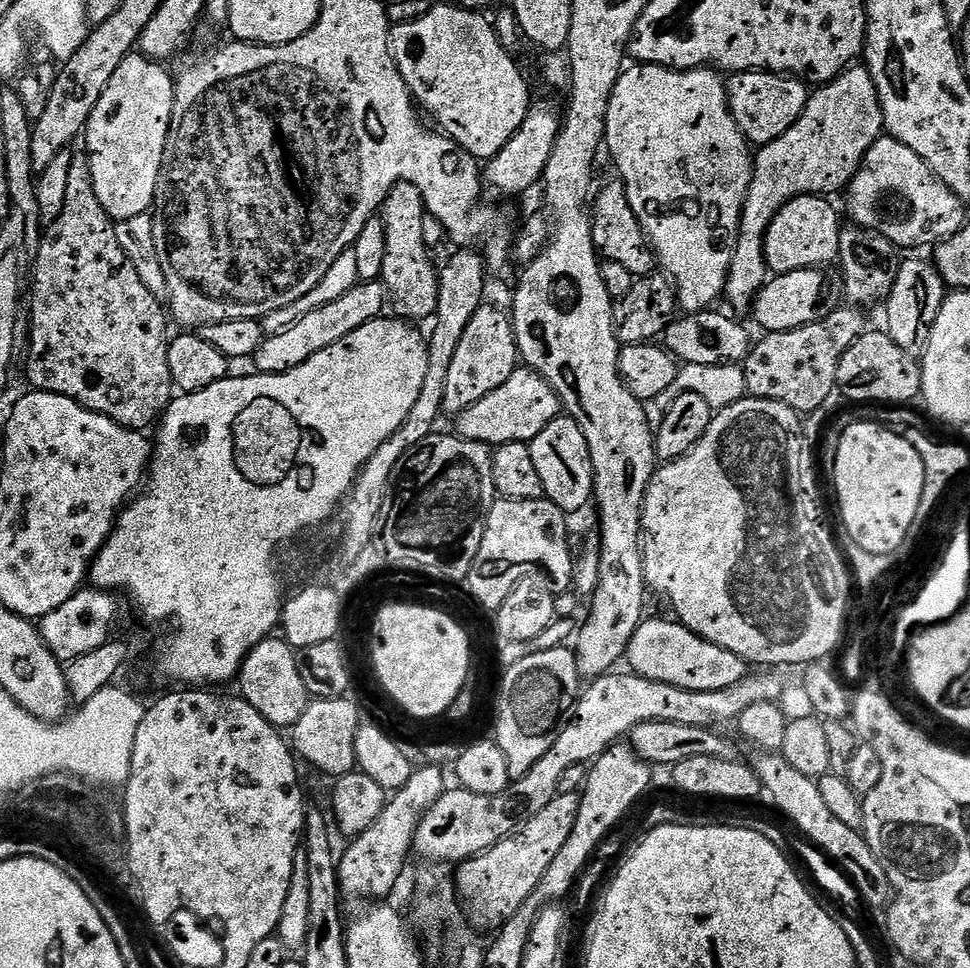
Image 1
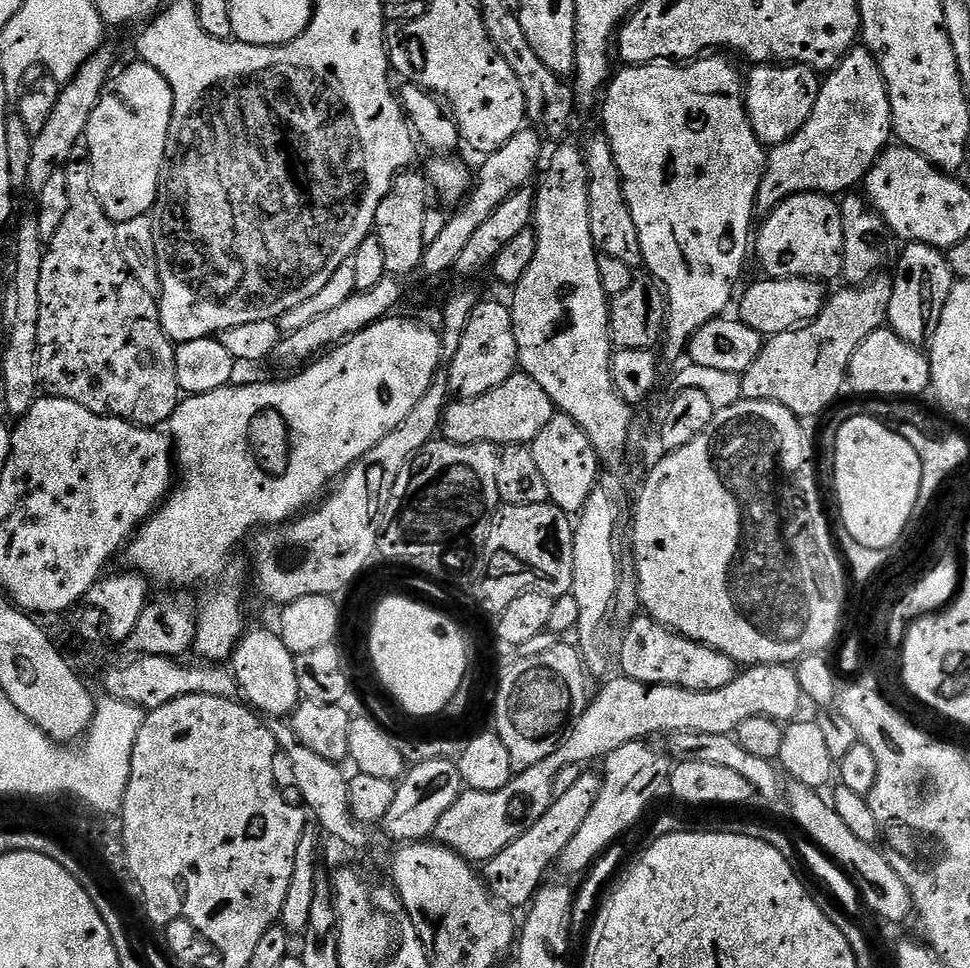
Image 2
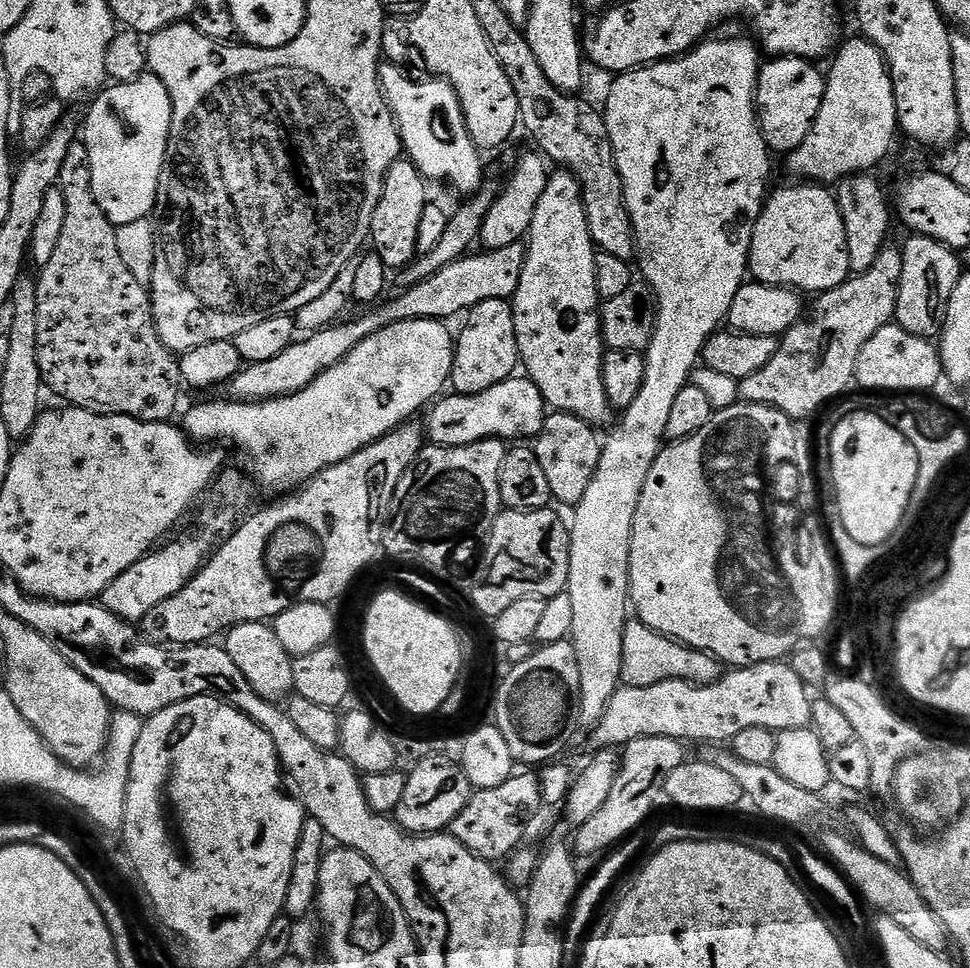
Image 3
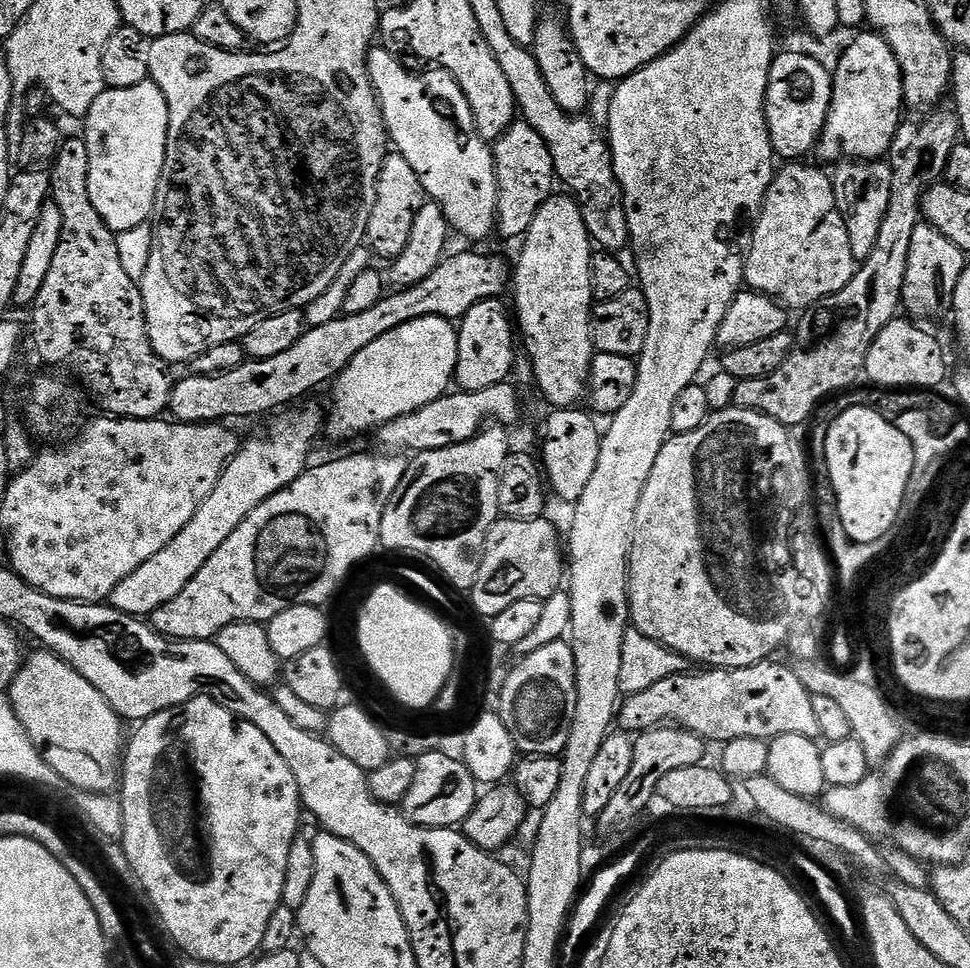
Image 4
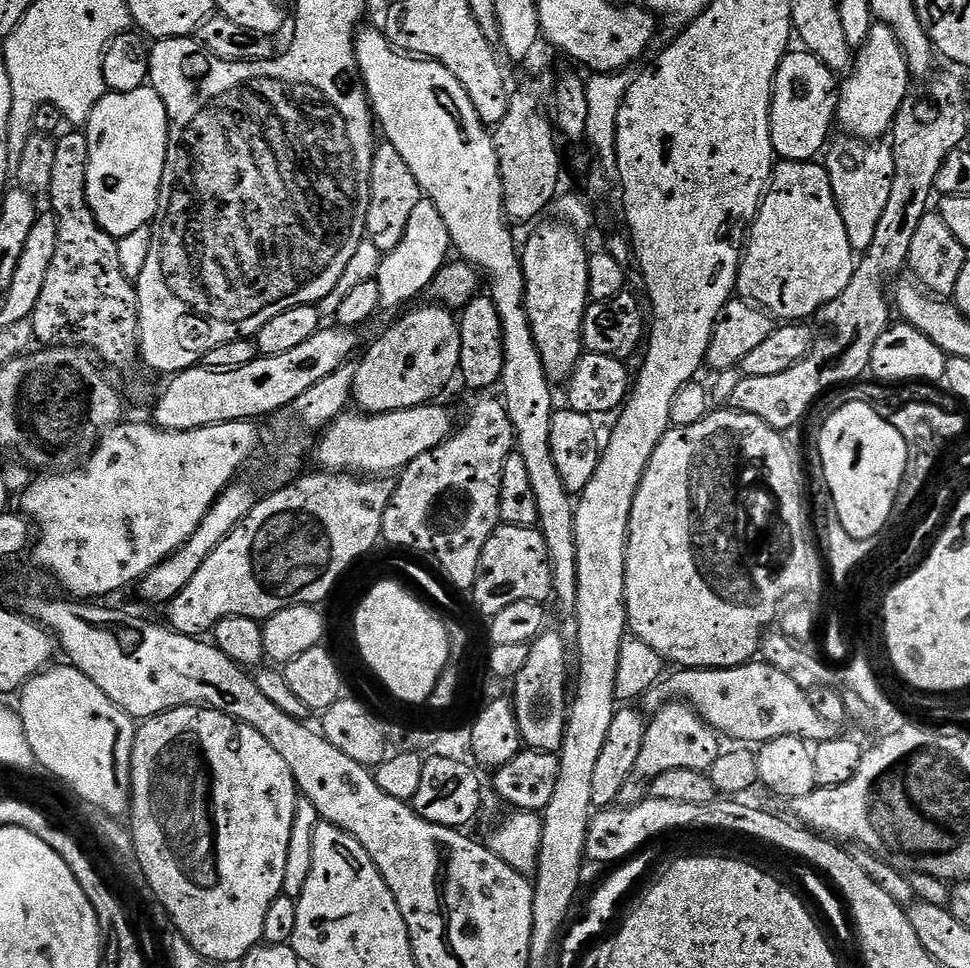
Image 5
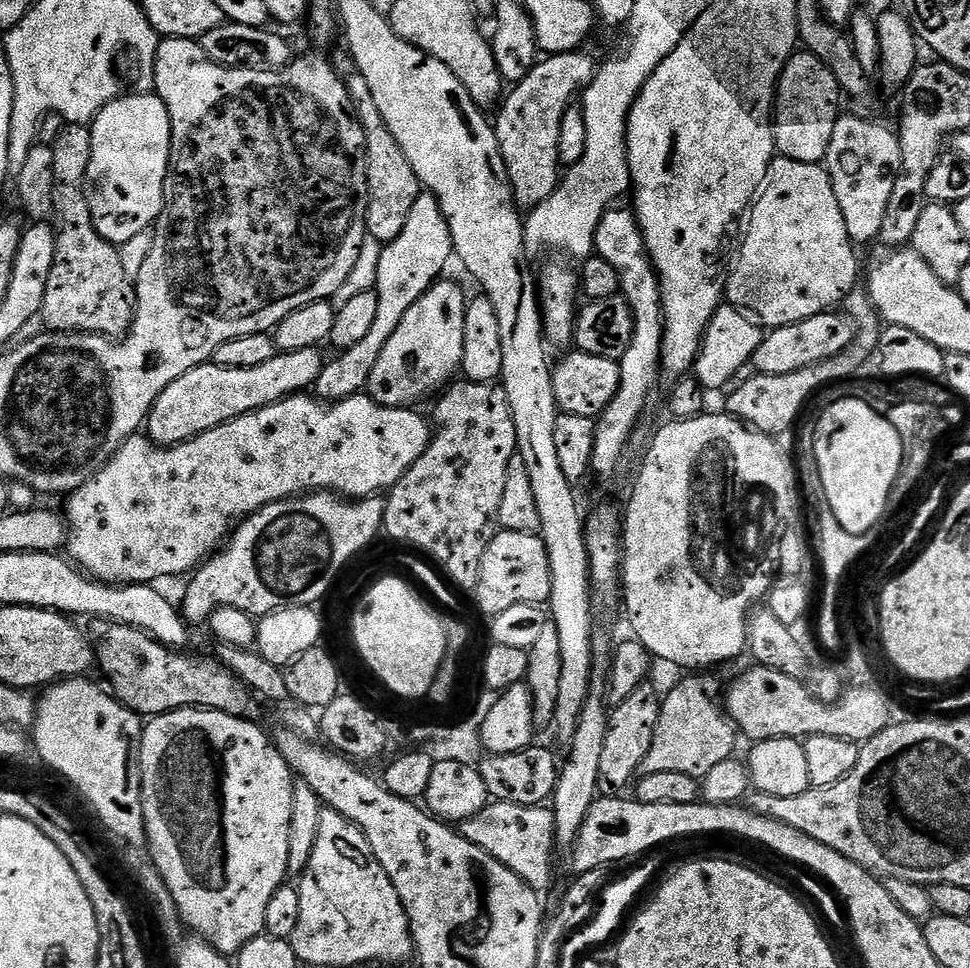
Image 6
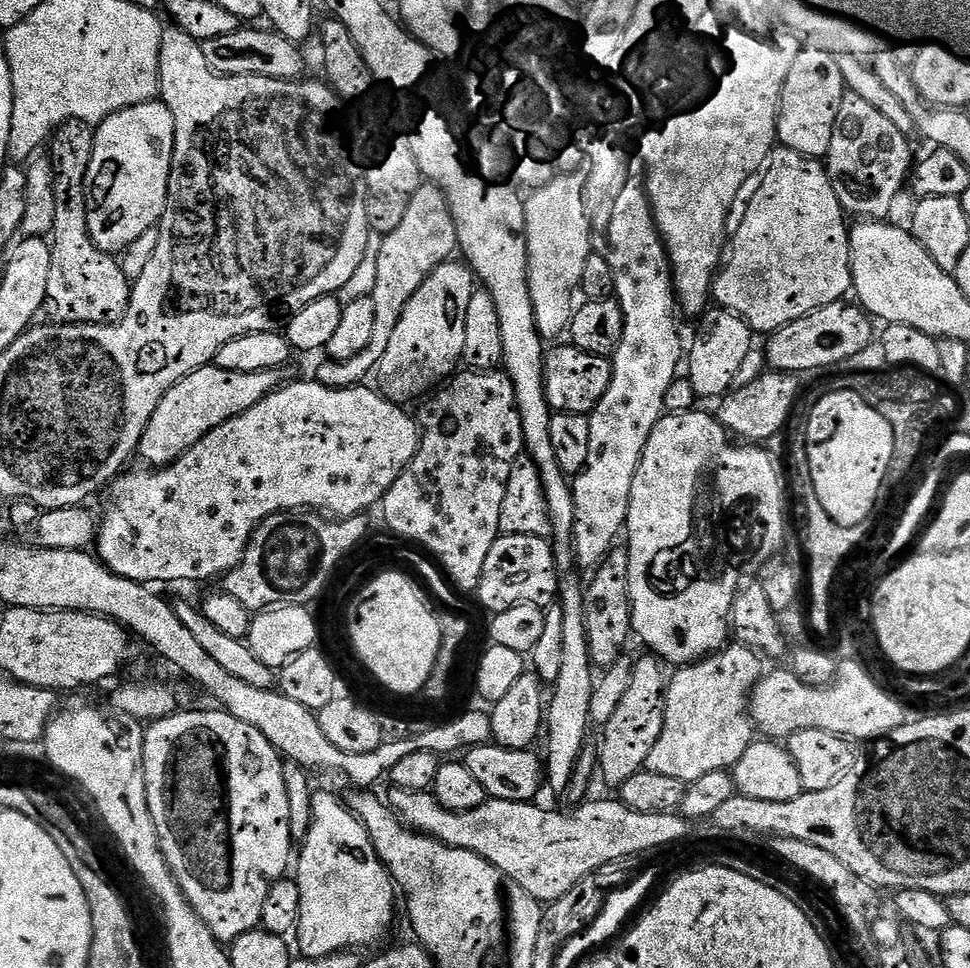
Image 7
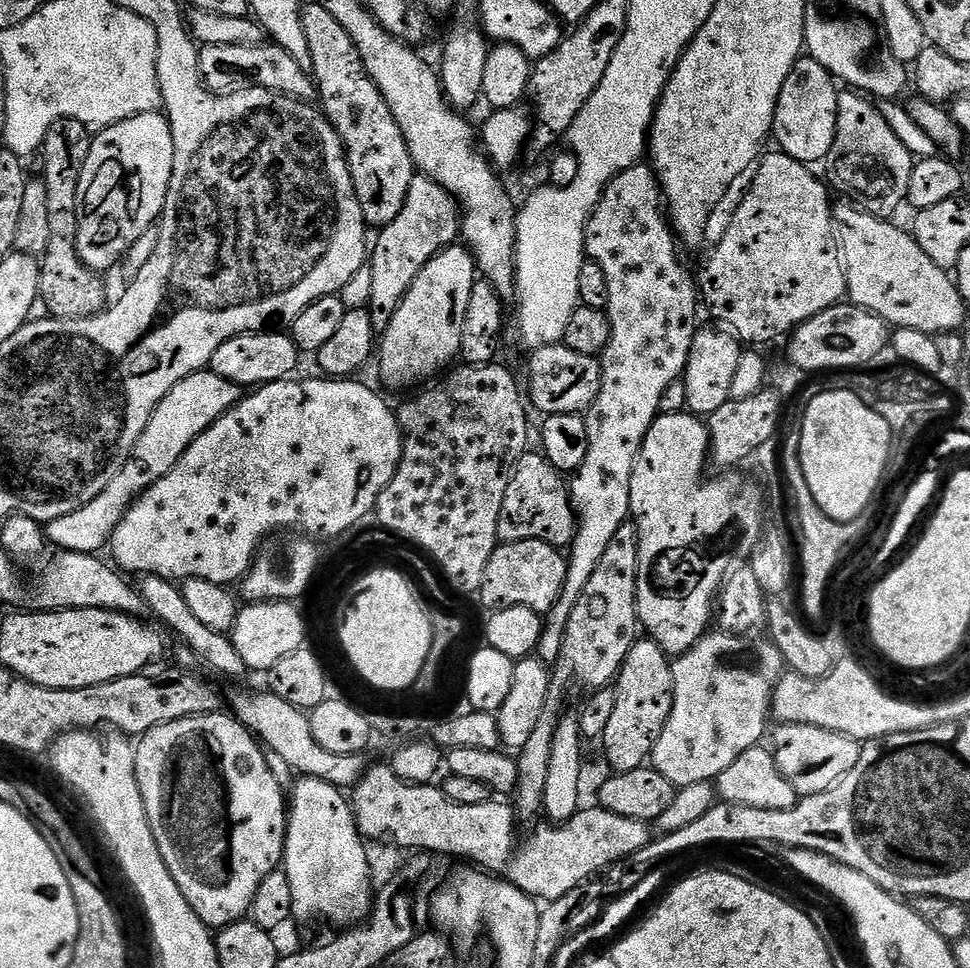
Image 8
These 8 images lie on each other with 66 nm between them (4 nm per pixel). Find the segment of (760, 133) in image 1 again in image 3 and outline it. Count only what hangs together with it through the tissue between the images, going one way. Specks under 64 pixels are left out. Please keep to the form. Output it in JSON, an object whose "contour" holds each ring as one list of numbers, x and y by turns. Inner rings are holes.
{"contour":[[778,56,761,63,760,77,756,83,756,106,760,133,768,143,769,152,787,154,798,146,802,146,802,142,806,142,806,134,810,134,810,130,814,126,814,118,818,118,818,110,822,106,824,97,826,76,823,71,819,72,816,68,819,67,813,61,804,60,801,56]]}

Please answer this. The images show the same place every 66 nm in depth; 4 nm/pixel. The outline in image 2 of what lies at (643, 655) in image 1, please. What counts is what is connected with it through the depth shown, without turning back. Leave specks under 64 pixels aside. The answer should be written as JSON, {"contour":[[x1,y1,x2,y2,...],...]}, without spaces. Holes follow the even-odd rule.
{"contour":[[647,614,637,615,627,621,624,637,620,640,620,668,619,671,626,678,634,678,634,682,646,682,658,686,678,686,686,690,722,690,722,686,730,686,738,674,738,665,726,654,714,650,710,646,700,644,697,640,686,638,680,632,673,632,664,624,652,619]]}

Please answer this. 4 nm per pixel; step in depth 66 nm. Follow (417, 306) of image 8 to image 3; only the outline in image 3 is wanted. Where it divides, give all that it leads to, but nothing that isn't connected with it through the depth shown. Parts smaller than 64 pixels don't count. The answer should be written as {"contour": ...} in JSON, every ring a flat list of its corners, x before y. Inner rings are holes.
{"contour":[[439,320,394,322,374,334,370,334,370,338,358,342,358,346,354,346,354,350,350,350,350,354,346,354,340,362,334,366,330,366,322,374,318,374,316,380,307,384,301,392,295,392,289,396,279,396,273,400,243,402,235,398,227,398,228,400,212,400,209,404,196,404,184,416,184,424,182,423,183,431,196,442,224,442,220,440,229,440,234,447,240,448,245,462,248,463,249,470,252,471,253,478,262,487,269,488,272,492,280,492,276,494,287,494,299,488,306,481,315,478,322,470,326,470,330,466,334,466,338,462,350,458,368,444,372,444,376,440,381,440,387,432,392,432,395,428,400,427,401,424,411,421,415,417,412,416,415,412,421,411,420,413,423,413,449,387,452,378,452,359,454,358,456,349,454,347,454,332,451,332,448,327,449,325,447,323]]}

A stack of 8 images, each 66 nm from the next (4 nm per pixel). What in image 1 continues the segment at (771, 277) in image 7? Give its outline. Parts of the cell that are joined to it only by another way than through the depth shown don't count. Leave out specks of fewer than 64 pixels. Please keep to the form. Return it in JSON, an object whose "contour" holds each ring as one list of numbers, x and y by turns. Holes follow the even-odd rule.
{"contour":[[799,196,772,219,764,239,764,257,769,273,824,268,839,257,842,221,832,202,823,196]]}

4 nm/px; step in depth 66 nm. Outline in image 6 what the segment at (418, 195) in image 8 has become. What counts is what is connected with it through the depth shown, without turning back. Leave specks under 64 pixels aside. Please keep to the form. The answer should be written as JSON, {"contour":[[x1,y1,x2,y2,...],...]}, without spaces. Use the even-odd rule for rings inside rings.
{"contour":[[421,194,406,218,402,234,398,234,394,242,385,244,382,258,378,258,378,278,374,289,378,298,378,318,374,318,374,327,366,338,362,338,362,342,358,342,358,346,343,349,333,360,325,363,314,385,319,399,325,402,345,400,361,395,367,389,370,370,374,370,374,362,378,362,382,346,390,342,390,334,398,330,398,322,402,322,406,310,410,310,410,306,414,306,414,302,418,302,418,298,426,295,428,289,445,275,444,267,453,256,448,219,431,194]]}

